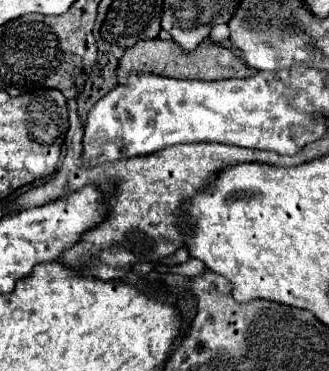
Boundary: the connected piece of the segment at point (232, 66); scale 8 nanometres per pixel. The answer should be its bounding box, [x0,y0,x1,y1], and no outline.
[117,40,255,84]

